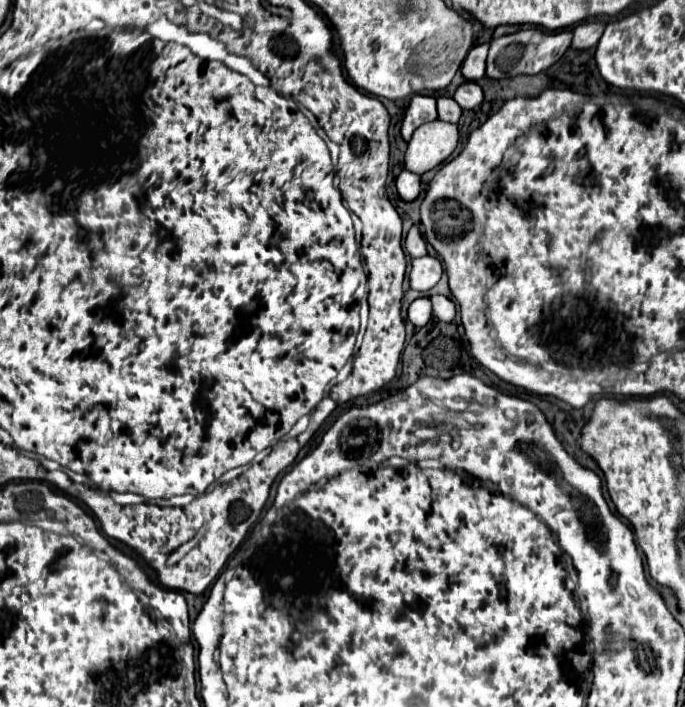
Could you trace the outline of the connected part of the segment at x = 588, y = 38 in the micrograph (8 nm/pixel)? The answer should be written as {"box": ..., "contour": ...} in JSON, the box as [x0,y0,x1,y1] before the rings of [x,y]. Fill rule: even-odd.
{"box":[573,22,607,50],"contour":[[[585,22],[585,24],[579,24],[573,30],[573,48],[585,50],[585,48],[595,46],[599,42],[605,26],[607,26],[607,22]]]}

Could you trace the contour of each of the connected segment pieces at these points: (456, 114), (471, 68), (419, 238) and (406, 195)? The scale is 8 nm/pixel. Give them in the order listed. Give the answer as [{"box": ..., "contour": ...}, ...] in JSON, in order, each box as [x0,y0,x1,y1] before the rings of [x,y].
[{"box":[437,96,463,122],"contour":[[[447,96],[437,98],[437,112],[439,112],[439,120],[445,120],[445,122],[459,122],[463,114],[461,106],[457,106],[457,102]]]},{"box":[461,44,489,80],"contour":[[[479,44],[475,48],[471,48],[471,52],[467,54],[461,72],[467,80],[481,80],[485,76],[485,58],[489,52],[489,44]]]},{"box":[405,226,427,258],"contour":[[[413,226],[405,238],[405,250],[411,254],[411,258],[417,256],[425,256],[427,254],[427,244],[423,240],[423,234],[419,230],[419,226]]]},{"box":[397,170,421,202],"contour":[[[403,170],[397,178],[397,190],[403,200],[407,200],[407,202],[415,200],[421,194],[421,176],[413,174],[409,170]]]}]

